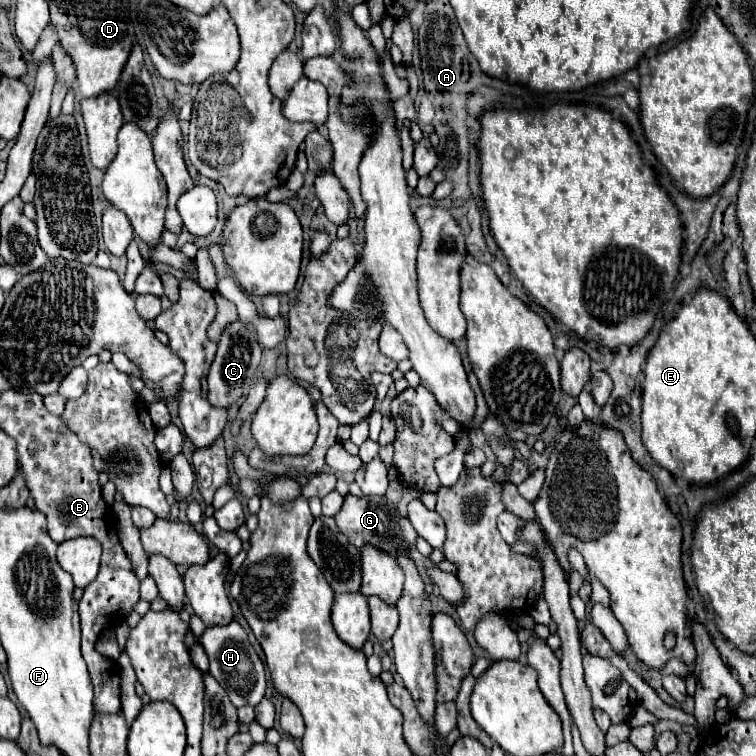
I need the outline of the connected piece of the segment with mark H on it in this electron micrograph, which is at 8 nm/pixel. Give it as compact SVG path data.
M232 621L228 625L208 627L200 635L200 645L204 647L208 659L210 659L210 675L224 685L224 691L228 693L234 707L244 705L256 705L264 697L266 689L266 673L260 657L256 655L254 647L248 641L246 631L240 627L240 623Z

